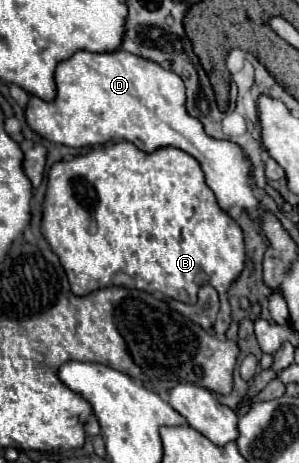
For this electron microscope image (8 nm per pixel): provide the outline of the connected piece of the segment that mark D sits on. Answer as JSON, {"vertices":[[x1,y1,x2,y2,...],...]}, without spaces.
{"vertices":[[81,49,57,65,55,85,57,95,53,101,31,95,25,107,29,127,41,137,67,147,87,147,121,141,125,135,133,139,131,135,135,135,135,145,147,153,167,145,183,149,199,161,207,185,225,211,237,205,249,215,259,213,257,199,249,187,249,161,243,157,241,147,209,137,201,121,187,115,185,87,173,71,123,49,109,53]]}

